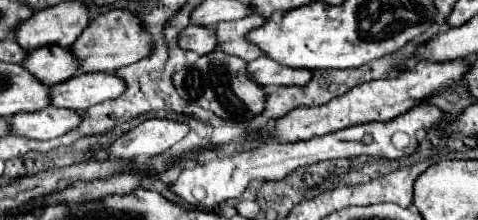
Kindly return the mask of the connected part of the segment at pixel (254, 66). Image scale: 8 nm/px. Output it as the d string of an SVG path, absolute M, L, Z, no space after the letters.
M259 57L249 63L249 75L263 87L269 85L307 85L313 73L307 69L285 69L277 65L277 61L269 61L269 57Z

